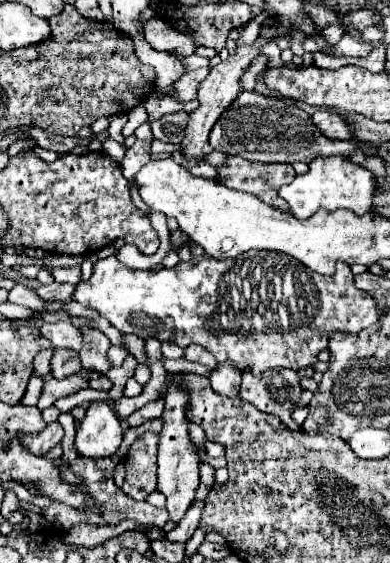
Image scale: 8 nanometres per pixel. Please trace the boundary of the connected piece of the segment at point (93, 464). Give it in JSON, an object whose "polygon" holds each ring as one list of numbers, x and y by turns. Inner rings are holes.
{"polygon":[[157,417,157,419,147,421,145,425,141,425,141,427,137,427,137,429,131,429,131,427,129,427,129,429,125,431,125,439,123,439,123,443,121,443,121,449,117,449,117,453,115,453,113,457,109,457,109,459,105,457,105,459,99,459,99,461,87,461,87,459,83,459,83,457,77,457,77,459,69,465,73,473,77,473,77,475,83,477,83,487,87,489,87,493,91,493,91,499,95,501,95,505,101,507,101,515,105,517,105,521,107,521,109,525,119,523,119,521,123,521,123,519,135,519,135,521,139,521,139,523,143,523,143,525,163,527,163,525,169,521,167,509,157,509,157,507,149,505,147,501,135,501,135,499,127,497,127,495,113,483,115,465,123,463,123,457,129,455,129,449,131,449,131,445,133,445,133,441,139,437,139,433,145,433,147,429,155,429,155,431,159,433,161,425,163,425,163,423,161,423,161,417]]}

